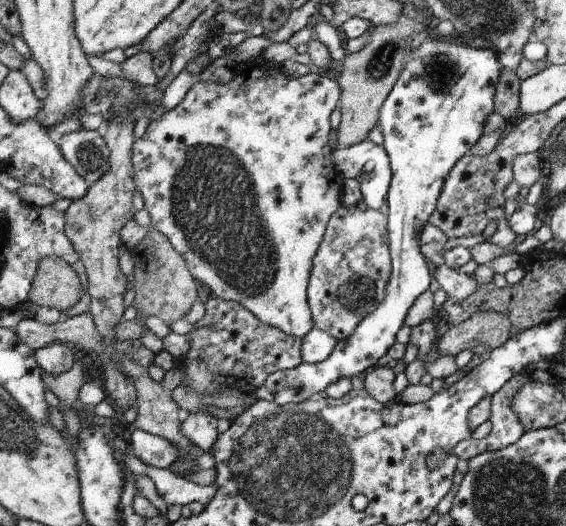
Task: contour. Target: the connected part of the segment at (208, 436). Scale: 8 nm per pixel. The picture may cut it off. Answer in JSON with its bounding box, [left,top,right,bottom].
[180,411,220,452]

